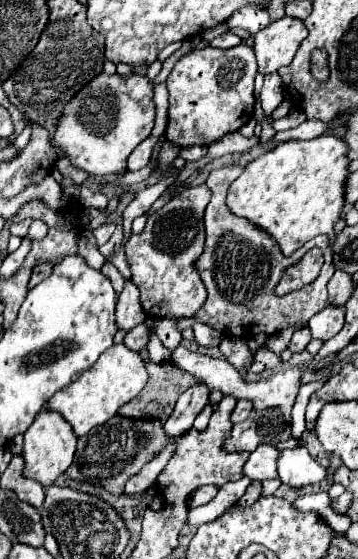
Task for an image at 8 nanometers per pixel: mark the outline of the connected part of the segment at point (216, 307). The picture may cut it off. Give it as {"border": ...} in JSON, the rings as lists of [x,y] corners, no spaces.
{"border":[[[243,165],[221,167],[221,169],[211,171],[205,181],[205,185],[211,189],[213,197],[205,209],[207,239],[205,239],[205,251],[197,259],[197,269],[207,287],[209,297],[207,297],[205,305],[195,313],[195,319],[217,331],[223,331],[225,335],[249,339],[255,333],[253,331],[255,325],[259,325],[259,329],[263,327],[263,331],[267,331],[267,333],[275,333],[275,331],[287,329],[295,323],[305,325],[315,313],[325,309],[327,307],[327,281],[331,279],[335,269],[331,263],[331,251],[327,247],[329,237],[319,235],[305,245],[307,251],[311,247],[319,247],[323,251],[325,263],[321,267],[319,277],[313,283],[309,283],[297,291],[291,291],[285,297],[275,295],[275,287],[277,287],[283,271],[289,265],[297,263],[305,255],[305,251],[297,249],[293,255],[285,257],[281,253],[279,245],[275,243],[275,239],[267,231],[263,231],[255,223],[251,223],[249,219],[237,217],[229,211],[225,197],[227,197],[231,181],[235,181],[241,175],[241,171],[243,171]]]}

